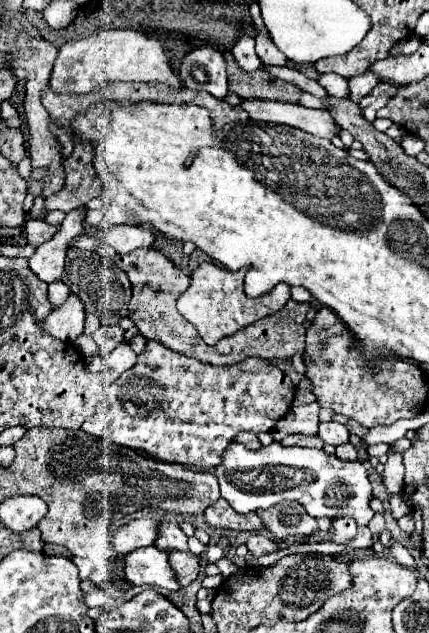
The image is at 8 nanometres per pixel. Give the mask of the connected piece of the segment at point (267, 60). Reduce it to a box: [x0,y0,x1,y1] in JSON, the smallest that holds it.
[255,30,287,64]

